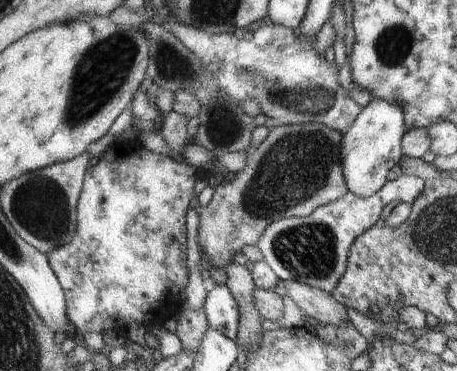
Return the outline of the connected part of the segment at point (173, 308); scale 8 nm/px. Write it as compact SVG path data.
M114 143L100 155L100 163L88 169L78 205L78 233L70 245L48 253L66 289L70 321L80 333L110 329L124 337L128 325L134 321L158 325L182 313L180 291L188 283L186 215L194 199L194 181L194 165L180 163L172 155L146 153L140 143Z

